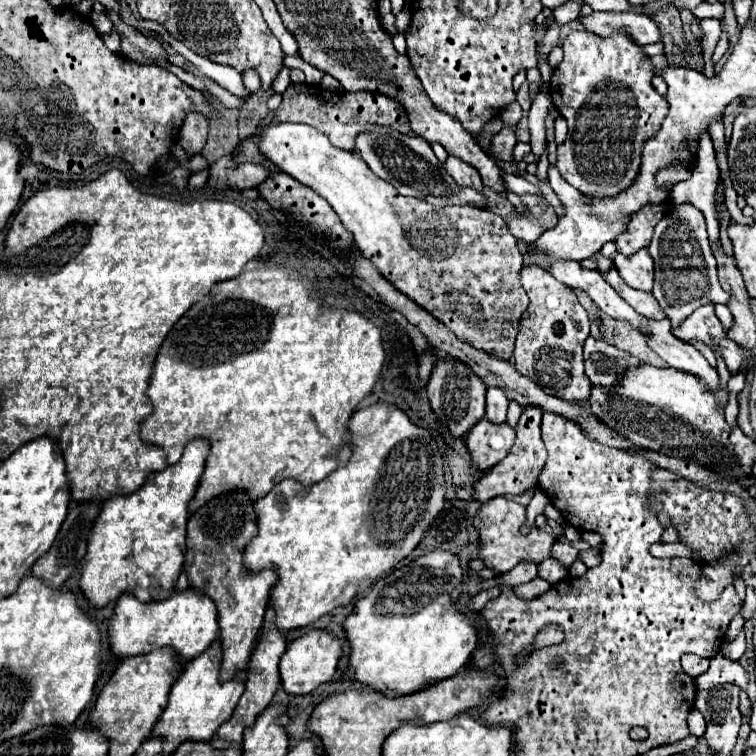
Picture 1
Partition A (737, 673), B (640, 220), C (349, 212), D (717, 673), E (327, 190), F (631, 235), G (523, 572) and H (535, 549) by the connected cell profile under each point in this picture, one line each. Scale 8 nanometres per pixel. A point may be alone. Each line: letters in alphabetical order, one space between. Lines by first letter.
A D
B F
C E
G
H

